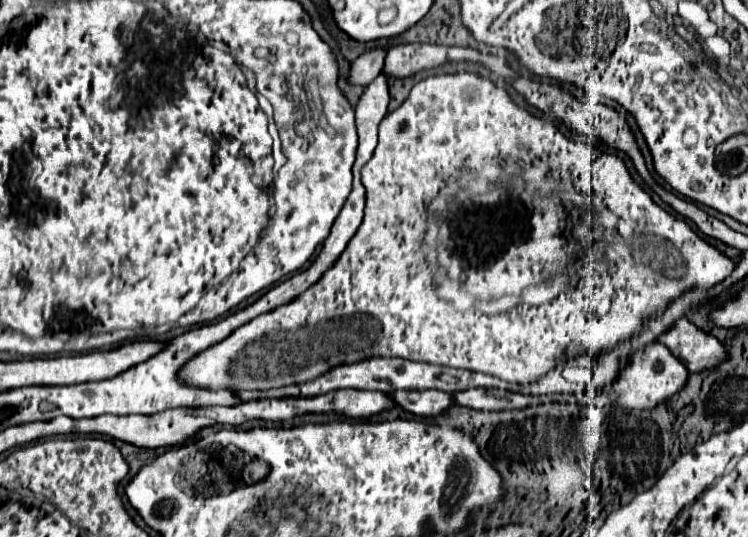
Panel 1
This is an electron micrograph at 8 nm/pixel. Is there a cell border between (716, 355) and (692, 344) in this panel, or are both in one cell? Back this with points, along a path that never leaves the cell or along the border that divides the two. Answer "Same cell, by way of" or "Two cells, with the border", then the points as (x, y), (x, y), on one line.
Same cell, by way of (703, 348)

